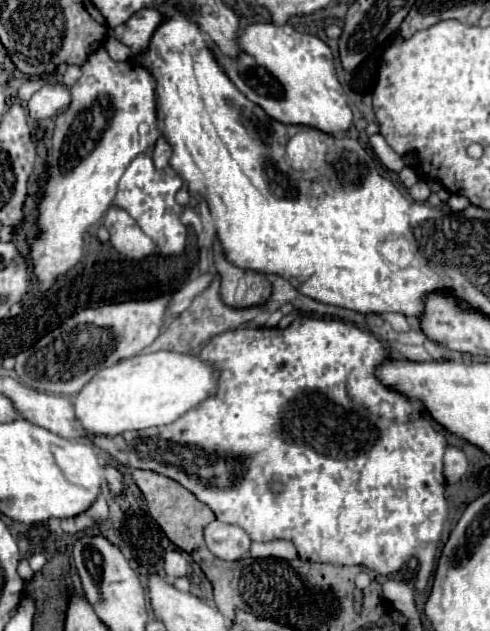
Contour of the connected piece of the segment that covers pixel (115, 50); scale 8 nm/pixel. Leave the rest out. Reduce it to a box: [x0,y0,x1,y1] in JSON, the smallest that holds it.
[103,32,131,60]

